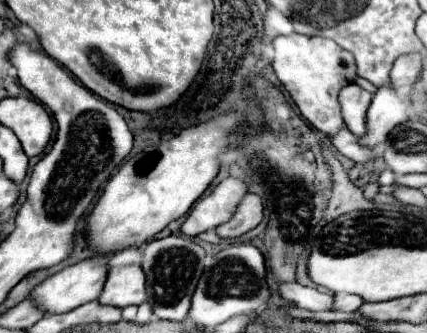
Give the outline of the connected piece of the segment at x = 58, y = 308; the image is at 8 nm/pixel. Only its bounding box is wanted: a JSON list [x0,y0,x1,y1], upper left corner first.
[29,255,109,315]

